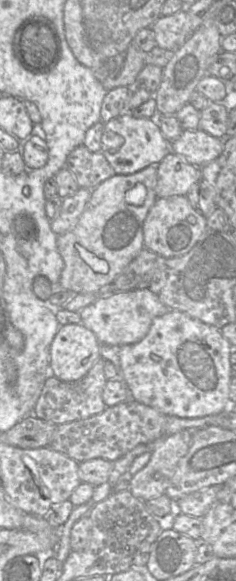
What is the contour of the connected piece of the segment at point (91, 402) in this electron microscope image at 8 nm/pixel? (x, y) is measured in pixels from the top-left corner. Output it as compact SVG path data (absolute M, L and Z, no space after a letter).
M99 358L87 374L77 381L64 382L49 375L37 400L33 415L41 420L59 425L101 413L107 408L102 399L102 392L107 382L104 375L104 364L105 359Z

